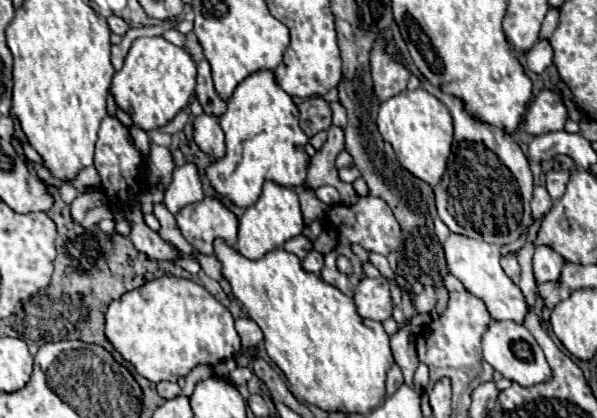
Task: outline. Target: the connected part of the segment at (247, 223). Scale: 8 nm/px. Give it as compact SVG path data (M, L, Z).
M266 181L260 199L252 207L248 207L240 219L236 249L248 259L260 259L266 253L282 247L284 241L300 235L302 229L304 229L304 221L298 205L298 195L288 187L280 187L272 181Z

